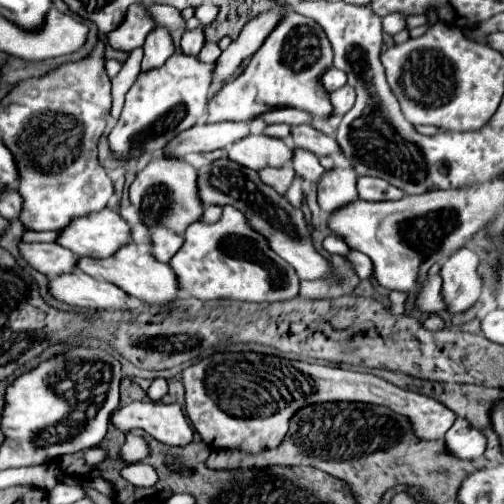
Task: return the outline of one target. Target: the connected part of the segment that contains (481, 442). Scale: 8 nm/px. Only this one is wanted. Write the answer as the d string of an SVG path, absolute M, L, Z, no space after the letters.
M458 417L444 437L448 451L460 459L478 459L486 451L486 437L464 417Z

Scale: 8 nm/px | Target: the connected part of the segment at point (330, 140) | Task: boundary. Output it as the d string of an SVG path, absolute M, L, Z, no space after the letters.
M312 125L292 127L292 137L294 137L296 147L306 149L306 151L312 151L312 153L318 155L318 157L332 155L332 153L338 149L338 143L336 143L334 137L324 135L322 131L314 129Z

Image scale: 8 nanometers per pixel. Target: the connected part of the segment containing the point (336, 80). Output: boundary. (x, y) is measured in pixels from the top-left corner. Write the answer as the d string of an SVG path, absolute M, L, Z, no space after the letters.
M330 67L330 69L324 73L324 77L322 77L322 85L324 85L324 89L326 89L328 93L332 93L332 91L336 91L336 89L340 89L340 87L346 85L346 75L344 75L342 71Z

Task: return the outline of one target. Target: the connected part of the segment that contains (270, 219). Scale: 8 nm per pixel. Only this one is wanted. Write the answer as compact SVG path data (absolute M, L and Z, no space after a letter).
M226 157L208 163L198 169L198 197L202 205L232 205L244 213L250 227L266 237L270 249L282 257L290 267L294 267L300 279L320 279L330 269L330 263L316 253L308 223L298 207L292 207L284 195L276 193L270 185L266 185L256 171L246 169Z

